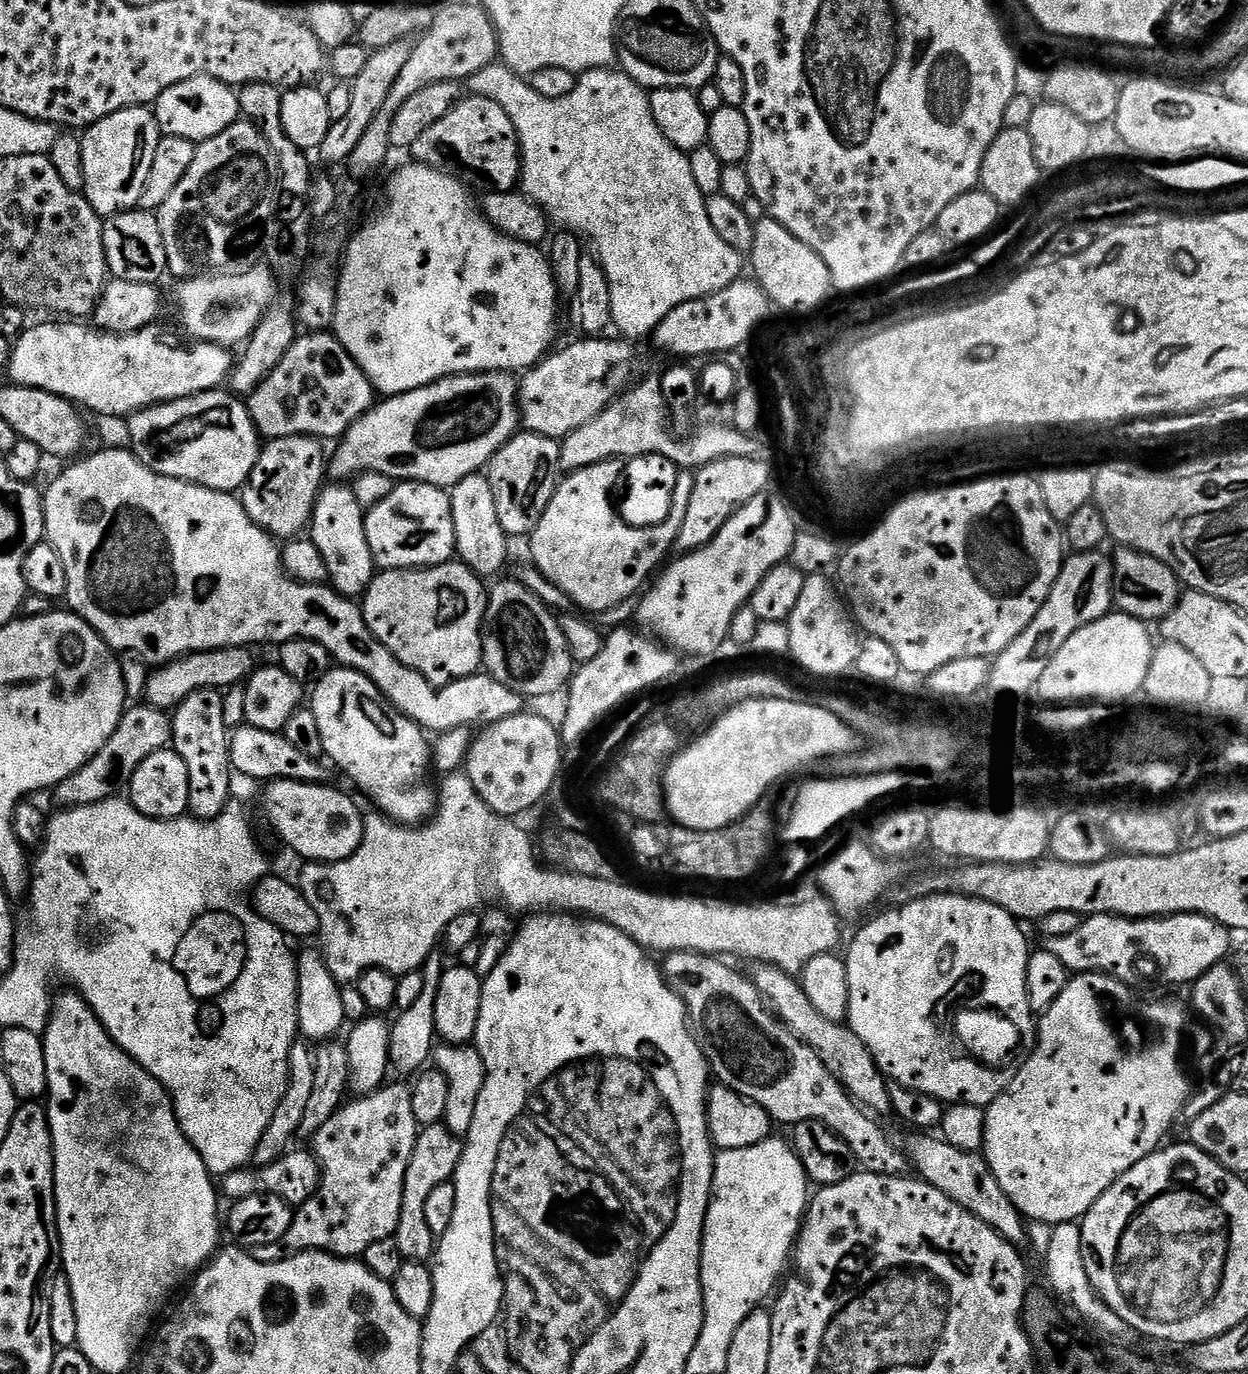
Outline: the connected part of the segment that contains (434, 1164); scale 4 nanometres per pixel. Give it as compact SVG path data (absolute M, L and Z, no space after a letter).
M443 1122L425 1124L417 1131L414 1154L410 1154L410 1166L406 1166L406 1186L402 1188L402 1214L398 1218L398 1230L394 1239L402 1250L405 1260L433 1259L438 1247L438 1238L426 1222L426 1201L430 1194L455 1177L456 1167L464 1153L461 1137L456 1136Z

